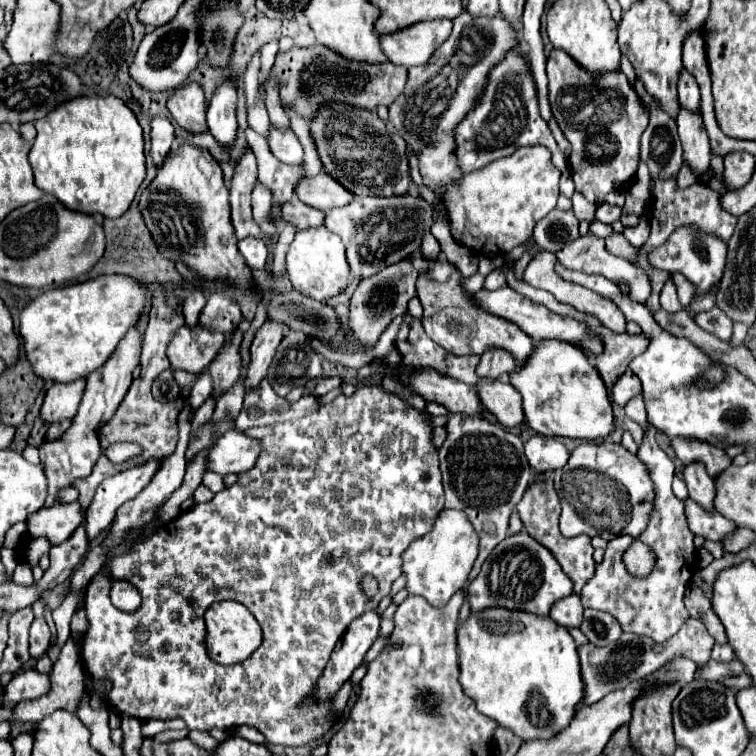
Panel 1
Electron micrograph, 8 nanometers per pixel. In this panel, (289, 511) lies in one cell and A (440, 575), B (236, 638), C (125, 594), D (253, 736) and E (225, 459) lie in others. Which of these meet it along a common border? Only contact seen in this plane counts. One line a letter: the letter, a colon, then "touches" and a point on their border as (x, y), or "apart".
A: touches (417, 539)
B: touches (206, 631)
C: touches (134, 586)
D: touches (253, 727)
E: touches (256, 457)

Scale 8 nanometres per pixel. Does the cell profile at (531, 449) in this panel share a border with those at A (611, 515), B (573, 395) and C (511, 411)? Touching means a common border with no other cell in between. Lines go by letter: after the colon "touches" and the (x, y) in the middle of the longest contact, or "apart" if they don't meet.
A: touches (563, 464)
B: touches (544, 435)
C: apart

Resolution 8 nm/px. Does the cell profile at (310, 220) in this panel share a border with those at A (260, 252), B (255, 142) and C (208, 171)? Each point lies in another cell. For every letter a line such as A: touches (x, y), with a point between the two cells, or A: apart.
A: apart
B: touches (282, 202)
C: apart

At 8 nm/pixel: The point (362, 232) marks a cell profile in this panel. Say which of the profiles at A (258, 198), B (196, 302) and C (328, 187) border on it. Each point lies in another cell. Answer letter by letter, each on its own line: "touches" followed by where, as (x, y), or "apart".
A: apart
B: apart
C: touches (339, 206)

